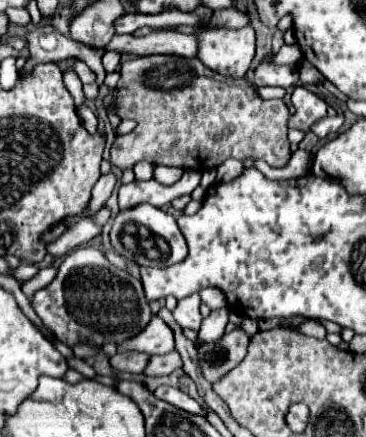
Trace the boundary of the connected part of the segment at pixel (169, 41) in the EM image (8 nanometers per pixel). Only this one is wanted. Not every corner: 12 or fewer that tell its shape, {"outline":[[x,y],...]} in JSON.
{"outline":[[175,31],[115,35],[105,51],[197,55],[197,37]]}

